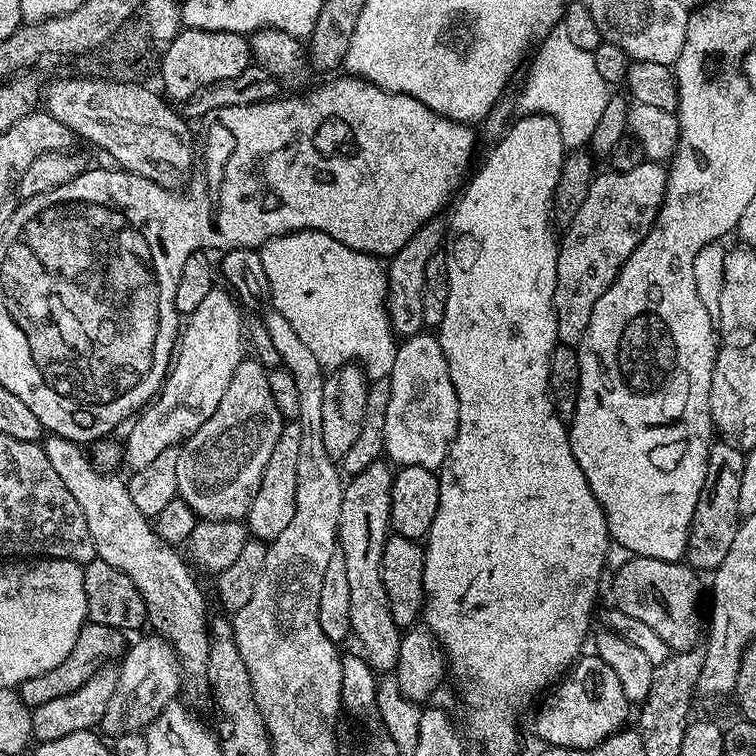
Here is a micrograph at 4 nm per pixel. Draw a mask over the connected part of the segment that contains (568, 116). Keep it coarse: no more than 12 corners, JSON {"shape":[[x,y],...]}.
{"shape":[[562,26],[539,41],[521,113],[591,141],[610,85]]}

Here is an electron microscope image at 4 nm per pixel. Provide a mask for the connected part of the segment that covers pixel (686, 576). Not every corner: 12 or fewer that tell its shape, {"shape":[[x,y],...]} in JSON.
{"shape":[[634,556],[612,577],[615,611],[672,652],[701,643],[701,577]]}

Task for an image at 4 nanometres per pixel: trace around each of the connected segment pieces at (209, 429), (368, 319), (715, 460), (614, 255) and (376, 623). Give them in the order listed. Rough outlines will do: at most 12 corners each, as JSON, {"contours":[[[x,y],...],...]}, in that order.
{"contours":[[[241,360],[178,454],[179,500],[243,521],[285,419]],[[321,232],[259,249],[275,311],[326,370],[391,377],[375,256]],[[708,450],[706,487],[694,510],[687,563],[722,566],[742,517],[744,452]],[[660,162],[605,170],[563,229],[556,339],[579,345],[594,302],[664,201]],[[377,462],[344,484],[352,636],[376,674],[395,669],[402,629],[382,586],[393,475]]]}

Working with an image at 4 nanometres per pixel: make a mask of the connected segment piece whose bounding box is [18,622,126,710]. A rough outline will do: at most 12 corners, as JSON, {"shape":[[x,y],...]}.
{"shape":[[85,623],[54,670],[26,678],[31,710],[74,694],[123,657],[125,633]]}

